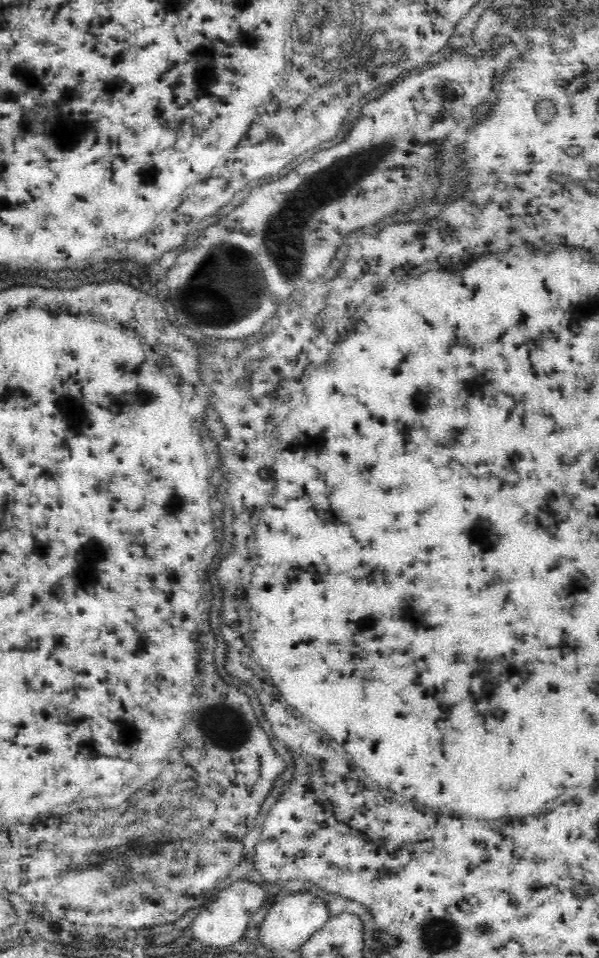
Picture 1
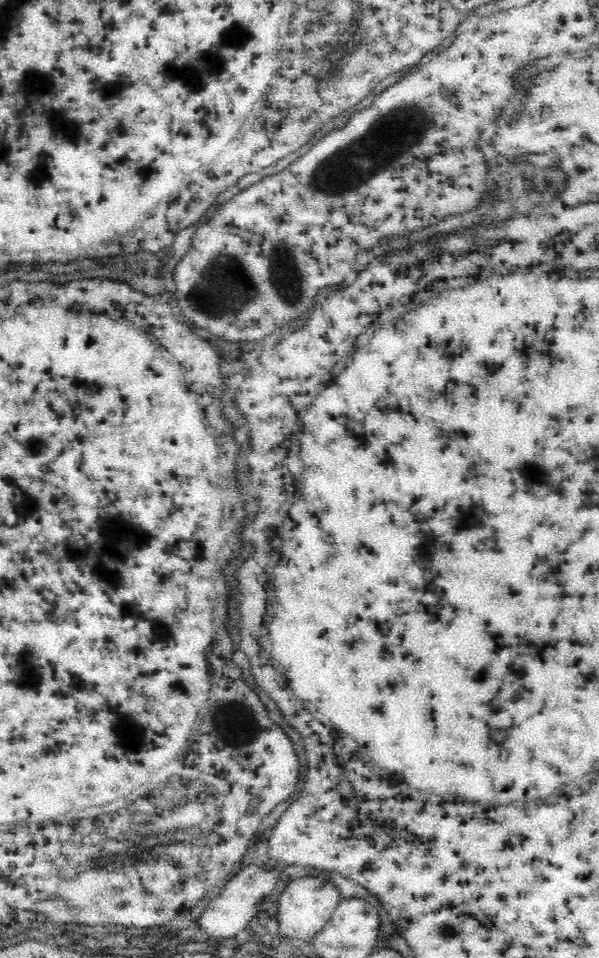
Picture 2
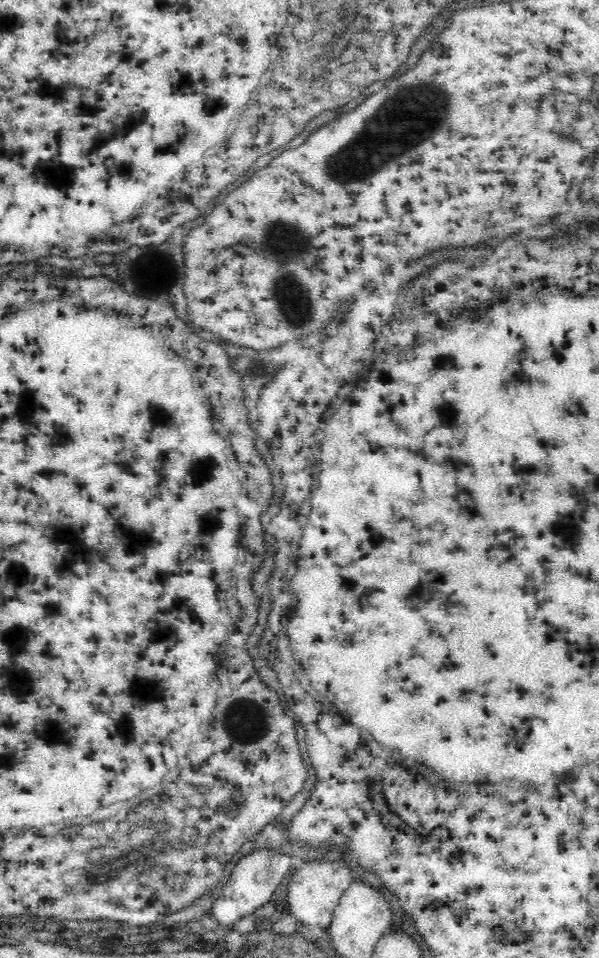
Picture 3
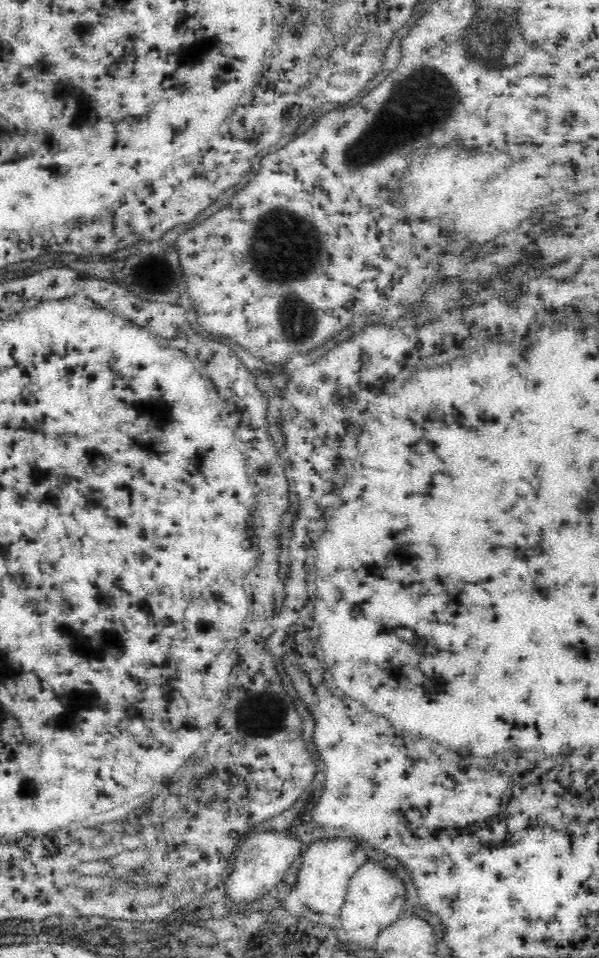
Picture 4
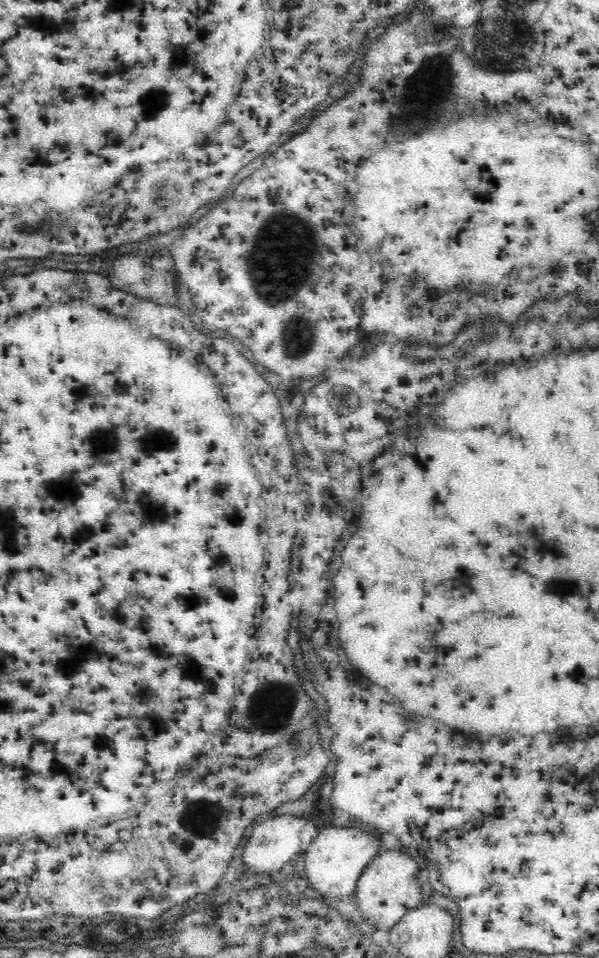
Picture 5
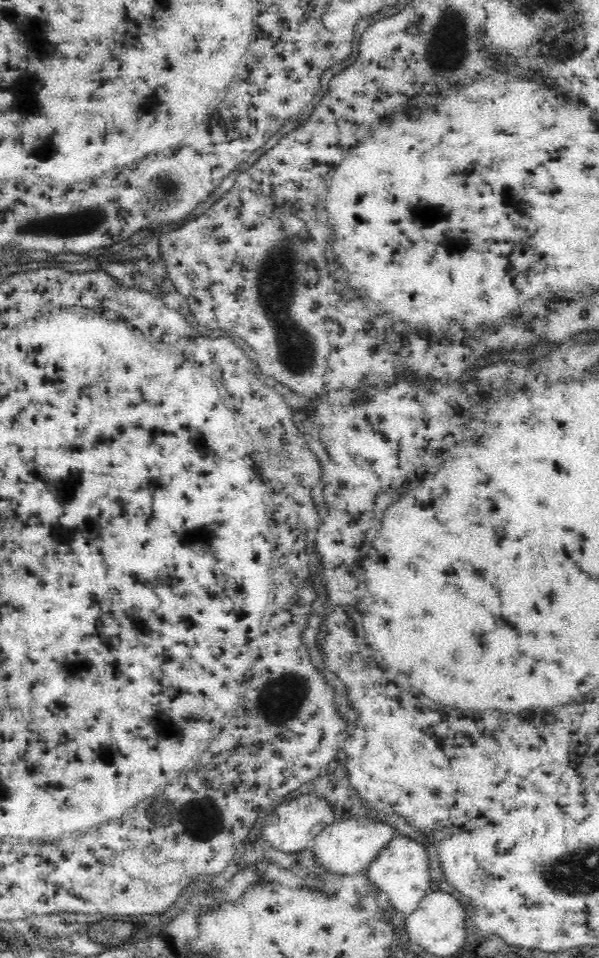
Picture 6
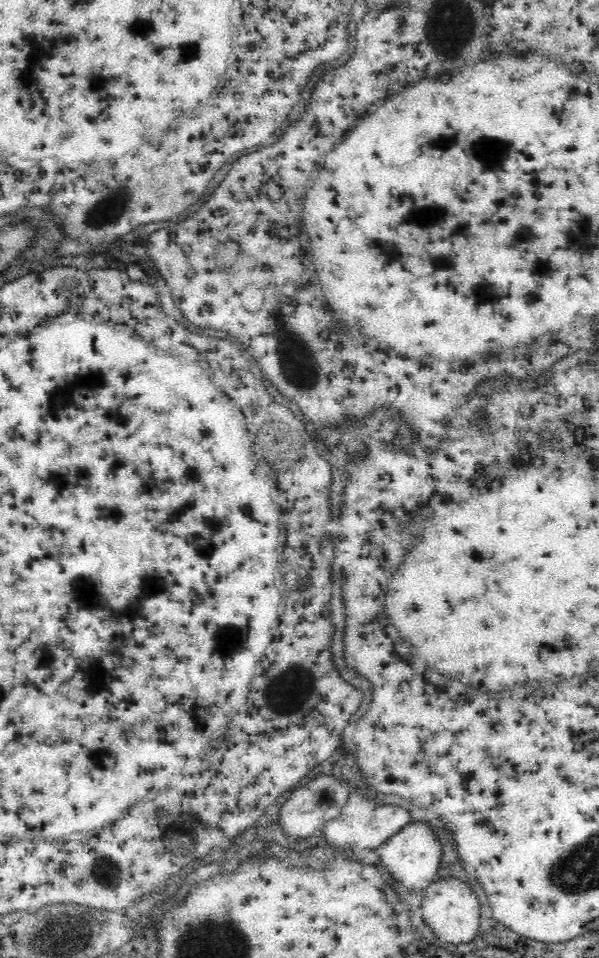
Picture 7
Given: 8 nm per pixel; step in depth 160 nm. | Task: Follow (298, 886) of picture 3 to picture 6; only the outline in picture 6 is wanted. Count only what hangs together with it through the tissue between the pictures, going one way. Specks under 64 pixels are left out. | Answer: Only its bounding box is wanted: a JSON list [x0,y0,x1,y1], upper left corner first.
[309,815,396,876]

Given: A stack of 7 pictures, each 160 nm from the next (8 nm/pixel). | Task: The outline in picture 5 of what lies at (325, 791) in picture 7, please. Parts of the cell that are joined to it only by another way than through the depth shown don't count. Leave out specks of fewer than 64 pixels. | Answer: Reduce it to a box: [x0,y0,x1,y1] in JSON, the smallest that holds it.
[242,816,321,874]

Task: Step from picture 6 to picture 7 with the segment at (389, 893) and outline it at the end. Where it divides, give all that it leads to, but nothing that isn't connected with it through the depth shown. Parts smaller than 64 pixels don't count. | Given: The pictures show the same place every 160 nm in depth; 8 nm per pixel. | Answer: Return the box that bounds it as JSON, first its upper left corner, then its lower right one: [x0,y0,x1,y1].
[376,823,440,894]

